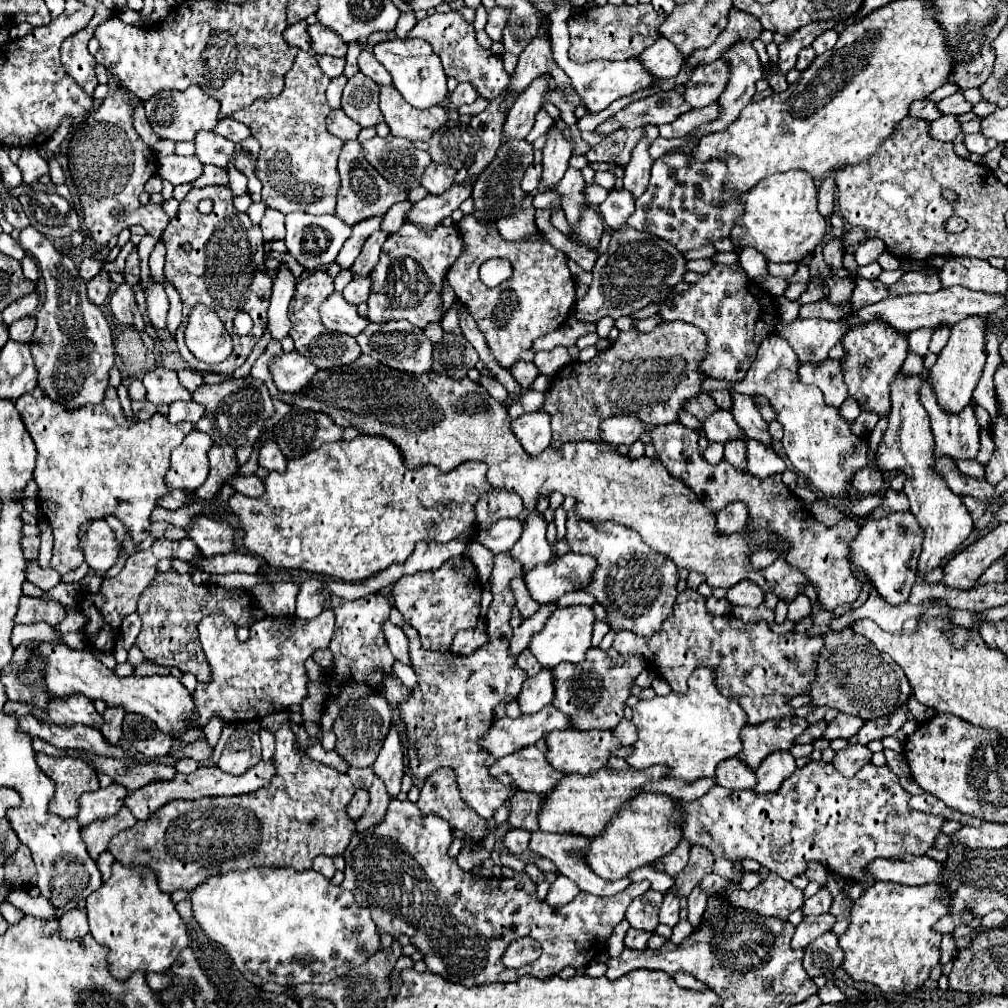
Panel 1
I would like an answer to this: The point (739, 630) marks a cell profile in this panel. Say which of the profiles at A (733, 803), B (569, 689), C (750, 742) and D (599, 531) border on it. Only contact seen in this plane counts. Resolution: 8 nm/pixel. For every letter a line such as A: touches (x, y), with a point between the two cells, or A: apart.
A: apart
B: touches (639, 654)
C: touches (771, 719)
D: touches (661, 627)

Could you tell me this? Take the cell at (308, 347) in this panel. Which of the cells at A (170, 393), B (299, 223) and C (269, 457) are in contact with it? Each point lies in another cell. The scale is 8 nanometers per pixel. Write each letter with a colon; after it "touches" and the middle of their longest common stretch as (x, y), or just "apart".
A: apart
B: touches (315, 269)
C: apart

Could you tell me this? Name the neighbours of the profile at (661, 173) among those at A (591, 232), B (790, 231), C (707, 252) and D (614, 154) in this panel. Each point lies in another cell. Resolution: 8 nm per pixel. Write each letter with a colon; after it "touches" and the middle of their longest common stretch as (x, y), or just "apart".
A: apart
B: touches (741, 217)
C: touches (697, 248)
D: apart

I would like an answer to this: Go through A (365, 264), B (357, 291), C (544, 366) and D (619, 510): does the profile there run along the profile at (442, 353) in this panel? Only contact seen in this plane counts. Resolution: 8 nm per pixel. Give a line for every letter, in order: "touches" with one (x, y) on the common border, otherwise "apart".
A: apart
B: apart
C: apart
D: touches (446, 376)

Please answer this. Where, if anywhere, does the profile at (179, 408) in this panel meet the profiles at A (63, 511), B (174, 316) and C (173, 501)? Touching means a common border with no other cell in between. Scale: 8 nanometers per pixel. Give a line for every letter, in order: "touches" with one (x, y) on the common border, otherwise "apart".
A: touches (179, 421)
B: apart
C: apart

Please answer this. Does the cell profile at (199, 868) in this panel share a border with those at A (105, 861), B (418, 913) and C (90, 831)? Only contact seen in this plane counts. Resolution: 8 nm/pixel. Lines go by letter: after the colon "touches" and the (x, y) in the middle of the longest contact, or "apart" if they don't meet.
A: touches (112, 855)
B: touches (348, 842)
C: touches (117, 833)

